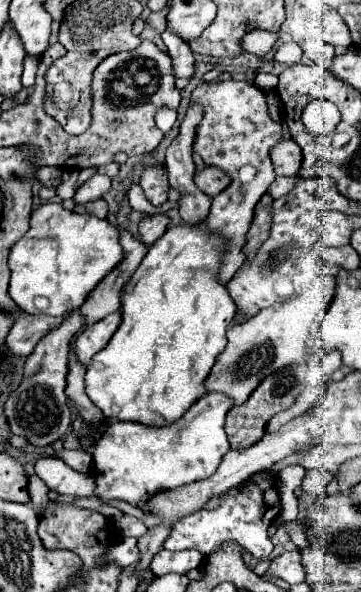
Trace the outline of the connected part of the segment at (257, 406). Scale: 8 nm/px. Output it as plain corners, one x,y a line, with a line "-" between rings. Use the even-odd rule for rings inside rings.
289,365
289,367
293,367
293,369
287,369
287,367
285,367
285,369
275,371
273,375
265,377
265,379
261,381
261,385
249,395
249,399
247,399
245,403
235,405
235,407
229,411
227,421
225,421
225,433
227,433
227,437
229,437
231,449
243,451
243,449
251,447
253,443
257,443
257,439
261,439
261,437
265,435
265,425
267,425
267,421
269,421
275,413
279,413
279,411
283,411
283,409
287,409
287,407
291,407
291,405
295,403
297,395
299,395
301,389
303,389
303,383
301,383
301,379
297,377
297,367
295,367
295,365

